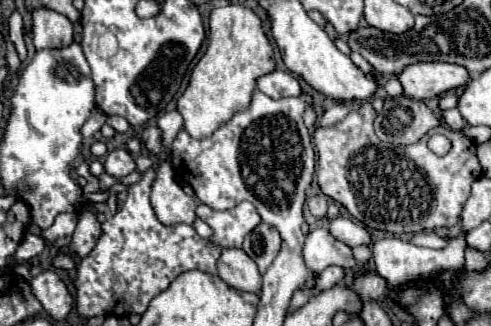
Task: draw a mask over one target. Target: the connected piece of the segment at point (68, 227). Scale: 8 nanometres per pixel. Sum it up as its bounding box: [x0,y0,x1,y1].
[40,212,78,241]

